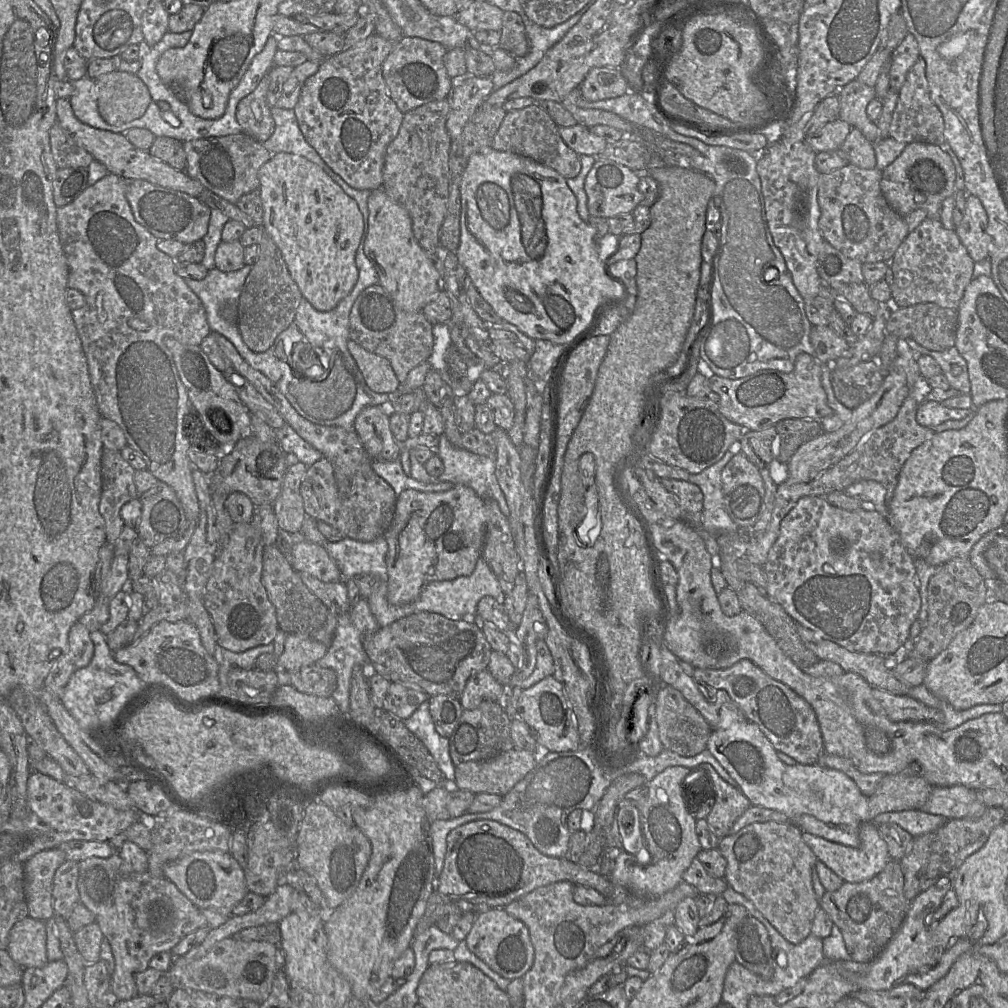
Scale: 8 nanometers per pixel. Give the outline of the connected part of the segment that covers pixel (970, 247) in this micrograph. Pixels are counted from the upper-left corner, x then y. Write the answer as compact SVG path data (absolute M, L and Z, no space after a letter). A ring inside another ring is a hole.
M967 194L965 214L955 232L974 262L989 257L988 217L980 200Z

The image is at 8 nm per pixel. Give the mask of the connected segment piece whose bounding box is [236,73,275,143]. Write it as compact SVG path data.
M268 73L256 89L242 98L236 108L236 120L244 133L258 142L265 142L274 132L275 122L267 104Z

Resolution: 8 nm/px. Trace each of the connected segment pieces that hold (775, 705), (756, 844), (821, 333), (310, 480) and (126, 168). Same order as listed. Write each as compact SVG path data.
M748 659L726 669L694 668L692 677L699 685L722 689L747 720L756 723L776 751L792 757L796 763L812 765L824 753L821 731L813 708L785 684L765 674Z
M756 822L735 834L720 839L718 850L727 861L724 879L759 910L770 924L790 943L800 944L810 934L813 919L820 908L812 883L812 867L818 860L802 839L802 831L791 822Z
M813 326L810 341L814 357L822 364L833 364L839 358L851 358L850 345L831 326Z
M326 457L307 467L300 493L307 515L337 528L345 537L361 542L371 542L385 534L393 521L397 501L393 488L372 469L371 463L357 469L351 481L351 496L341 496L333 466Z
M58 98L56 101L57 123L73 140L102 163L109 173L126 181L146 180L152 184L186 193L198 198L205 187L197 180L190 178L185 171L178 171L168 164L152 157L149 152L142 151L132 145L125 134L93 128L82 123L74 115L69 99Z

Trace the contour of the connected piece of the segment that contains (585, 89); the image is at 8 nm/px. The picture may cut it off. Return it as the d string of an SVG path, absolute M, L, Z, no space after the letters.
M612 67L591 69L579 89L582 96L590 102L616 98L631 91L620 68Z

